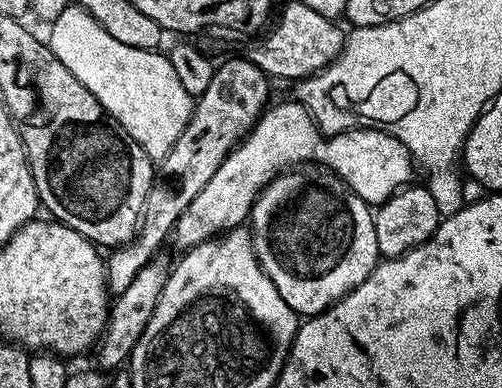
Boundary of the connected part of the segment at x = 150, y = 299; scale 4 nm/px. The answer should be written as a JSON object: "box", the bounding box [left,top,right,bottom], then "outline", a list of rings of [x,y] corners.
{"box":[96,255,171,370],"outline":[[[162,255],[155,256],[144,267],[140,267],[140,273],[136,279],[132,279],[132,284],[113,298],[110,315],[106,319],[106,332],[102,334],[96,349],[103,370],[117,370],[129,362],[131,351],[136,347],[140,335],[144,335],[144,327],[148,327],[148,319],[152,319],[152,311],[156,311],[156,303],[164,291],[166,280],[170,278],[171,268],[171,262],[166,262]]]}

